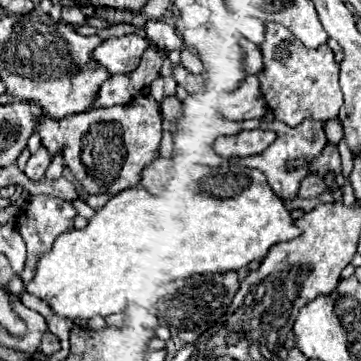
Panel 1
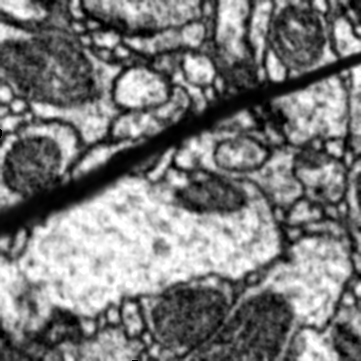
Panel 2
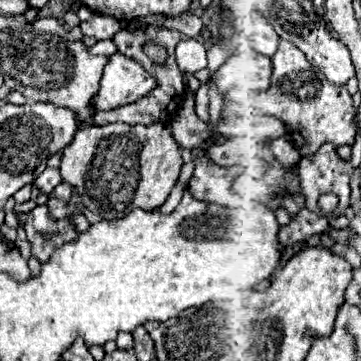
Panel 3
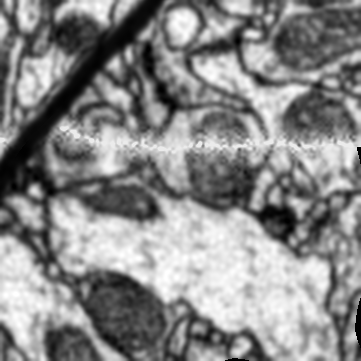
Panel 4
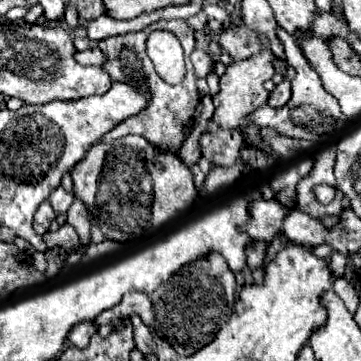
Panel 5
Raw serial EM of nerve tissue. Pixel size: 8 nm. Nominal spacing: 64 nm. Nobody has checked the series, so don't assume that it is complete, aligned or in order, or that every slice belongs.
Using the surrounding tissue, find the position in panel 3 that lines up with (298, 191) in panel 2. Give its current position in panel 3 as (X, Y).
(305, 201)

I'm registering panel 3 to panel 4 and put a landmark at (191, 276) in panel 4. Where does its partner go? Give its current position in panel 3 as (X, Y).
(137, 291)

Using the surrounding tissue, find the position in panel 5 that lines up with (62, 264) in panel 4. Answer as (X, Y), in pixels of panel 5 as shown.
(245, 264)

